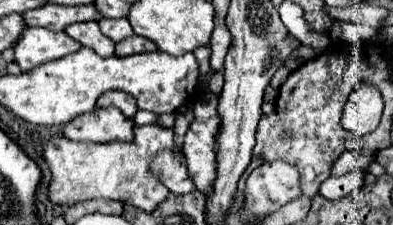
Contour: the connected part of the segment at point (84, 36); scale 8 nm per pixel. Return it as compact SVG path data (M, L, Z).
M79 22L79 24L71 24L65 28L65 32L81 42L83 46L87 48L93 48L99 56L107 58L107 56L113 56L113 50L115 50L115 44L111 40L107 40L107 36L101 34L97 22Z

